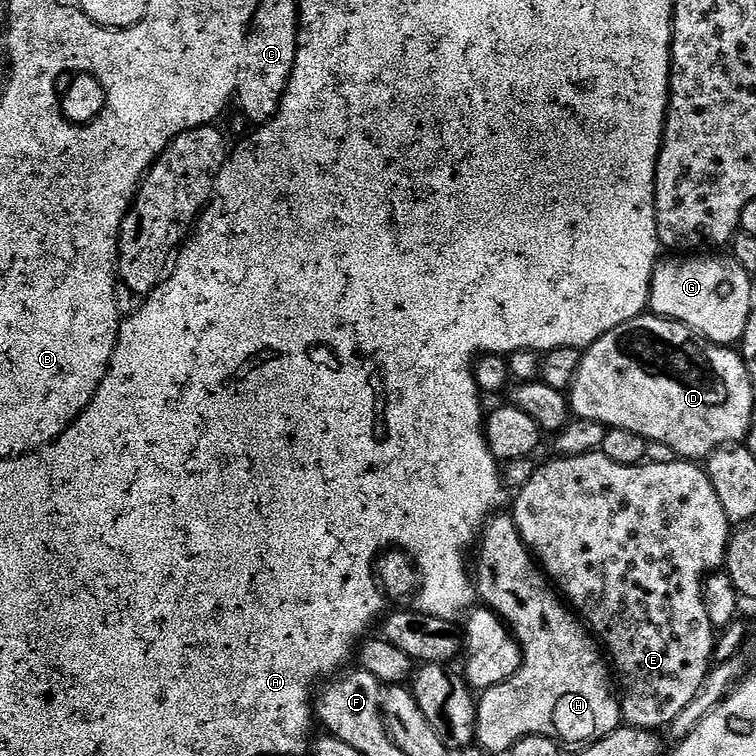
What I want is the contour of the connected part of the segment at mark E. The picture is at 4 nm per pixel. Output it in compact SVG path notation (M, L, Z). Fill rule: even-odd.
M601 451L587 452L581 456L563 456L552 460L550 464L542 465L521 486L520 493L516 496L516 505L510 509L510 515L516 521L522 542L544 569L545 576L606 653L611 671L614 673L615 683L618 685L620 715L623 723L627 727L636 729L667 729L682 710L694 701L713 667L712 651L716 645L717 633L714 631L709 615L706 614L706 606L703 605L703 588L704 581L712 573L719 573L725 567L730 537L726 510L722 510L722 502L718 502L718 494L714 494L714 486L710 482L707 471L699 463L690 460L678 458L674 462L665 464L644 462L637 467L630 467L611 461Z

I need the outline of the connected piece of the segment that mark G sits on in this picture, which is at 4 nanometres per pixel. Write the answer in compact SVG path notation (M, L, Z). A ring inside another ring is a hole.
M688 254L683 258L668 258L665 262L657 263L656 268L652 272L652 294L650 297L650 308L655 315L666 320L677 320L682 322L687 328L692 328L698 335L704 336L711 344L718 344L721 346L736 346L739 345L742 334L746 330L746 318L750 318L750 314L754 310L754 304L752 304L752 280L753 277L747 272L747 270L731 258L725 258L720 254Z

